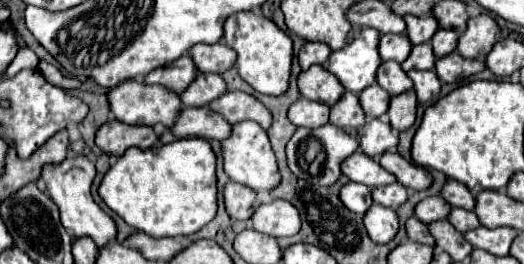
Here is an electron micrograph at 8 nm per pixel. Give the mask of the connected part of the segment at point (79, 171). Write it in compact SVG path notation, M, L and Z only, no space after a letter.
M77 155L77 157L67 157L65 161L57 163L57 165L43 165L41 171L41 179L47 185L49 197L57 203L59 211L61 211L61 223L67 231L71 231L73 237L83 237L89 235L97 247L103 247L105 243L109 243L109 239L113 239L117 235L115 223L113 219L93 201L91 197L91 183L95 177L95 165L91 159L87 159L85 155Z

